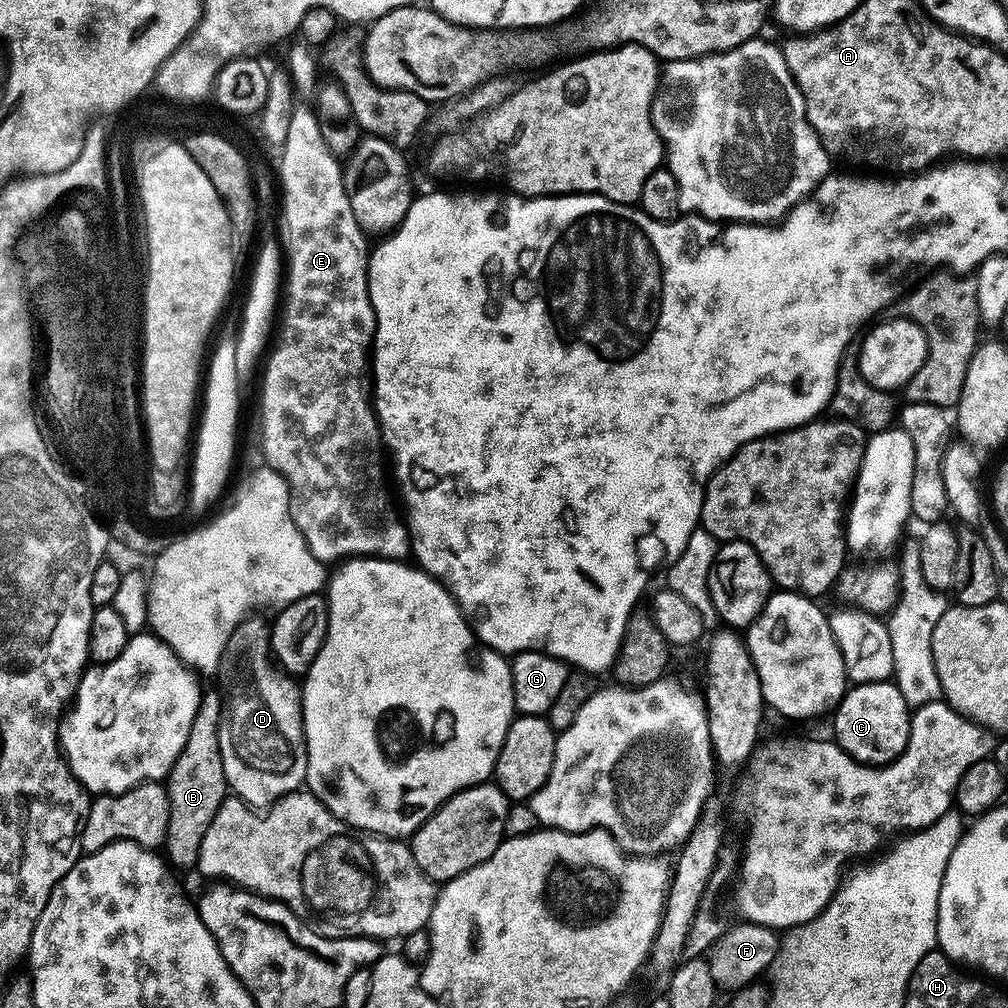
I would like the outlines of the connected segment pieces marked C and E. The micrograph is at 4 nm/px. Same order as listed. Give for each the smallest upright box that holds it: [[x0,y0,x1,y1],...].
[[832,683,912,764],[260,106,410,562]]

